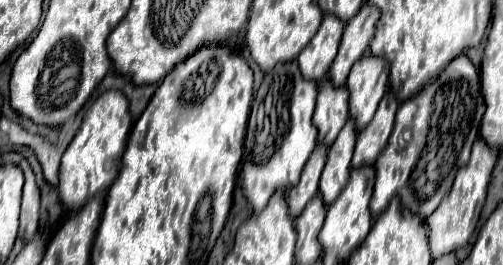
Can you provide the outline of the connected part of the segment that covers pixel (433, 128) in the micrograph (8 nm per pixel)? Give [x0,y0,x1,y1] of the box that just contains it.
[371,53,485,219]

